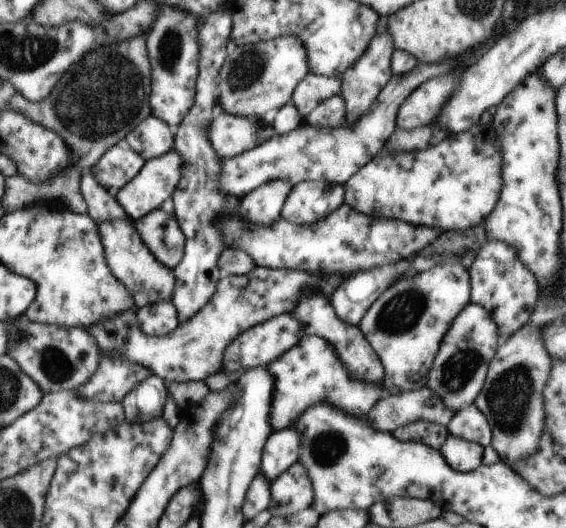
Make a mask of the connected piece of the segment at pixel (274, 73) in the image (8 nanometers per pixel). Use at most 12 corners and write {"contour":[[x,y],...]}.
{"contour":[[305,44],[228,45],[217,111],[260,119],[309,74]]}

